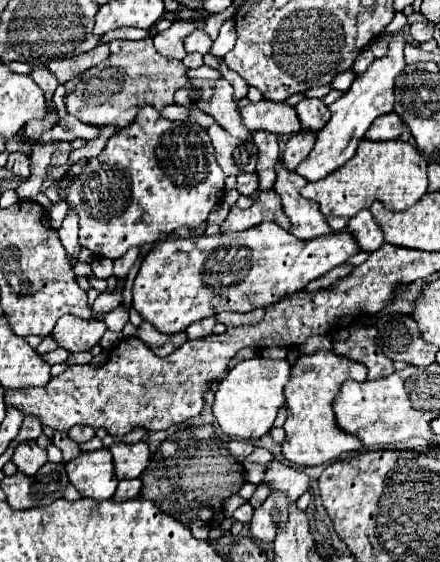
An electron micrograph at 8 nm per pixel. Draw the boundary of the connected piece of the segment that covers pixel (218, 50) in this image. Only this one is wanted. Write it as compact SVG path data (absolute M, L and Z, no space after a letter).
M230 18L230 20L226 20L226 22L222 24L220 34L218 34L218 38L214 40L214 46L212 46L210 52L212 52L214 56L218 56L218 58L224 58L224 54L226 54L228 50L232 50L234 44L236 44L236 30L234 30L234 22L232 22L232 18Z

